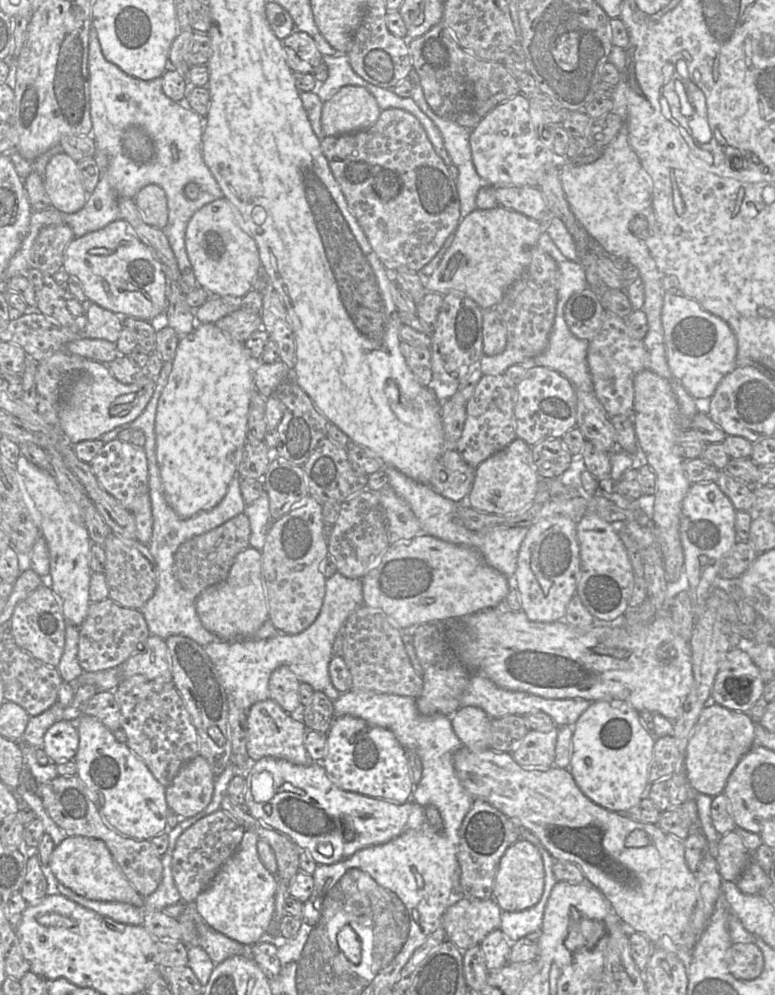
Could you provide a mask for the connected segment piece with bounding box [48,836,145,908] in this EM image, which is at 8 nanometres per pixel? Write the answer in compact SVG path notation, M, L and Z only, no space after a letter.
M82 836L67 837L54 848L48 867L61 884L84 898L124 902L137 908L144 908L145 897L138 893L126 879L108 847L101 840Z

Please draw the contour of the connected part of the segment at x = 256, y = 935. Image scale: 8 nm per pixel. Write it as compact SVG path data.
M245 830L237 850L194 901L200 915L212 928L243 945L252 945L267 933L275 909L277 877L262 864L258 841L256 833Z

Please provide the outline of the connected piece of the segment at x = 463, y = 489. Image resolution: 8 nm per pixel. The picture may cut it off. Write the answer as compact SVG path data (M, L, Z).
M455 449L445 450L434 463L429 485L435 492L454 502L470 493L476 468L467 464Z

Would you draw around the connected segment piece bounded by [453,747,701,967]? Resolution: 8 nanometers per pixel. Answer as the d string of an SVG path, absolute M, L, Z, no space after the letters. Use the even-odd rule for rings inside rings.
M465 747L455 753L453 764L461 784L474 799L485 800L523 829L532 832L554 859L575 864L586 881L603 893L628 931L642 933L654 947L674 953L685 967L690 964L692 950L701 935L694 933L692 928L697 881L685 861L684 840L664 832L656 824L636 822L624 814L596 805L582 793L566 769L551 766L546 772L527 770L518 765L510 753L490 749L472 751ZM635 830L645 831L650 843L644 847L627 847L625 841Z

